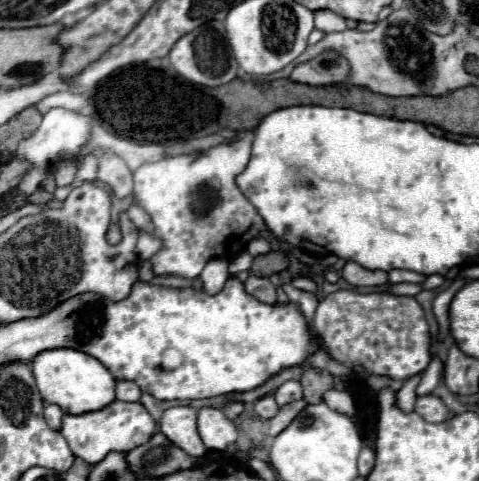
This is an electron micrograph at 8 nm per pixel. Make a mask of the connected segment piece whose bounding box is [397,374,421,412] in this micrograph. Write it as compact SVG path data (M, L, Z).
M411 376L409 380L405 380L403 388L397 392L397 400L399 400L399 408L403 412L411 412L415 406L415 388L421 382L421 376Z

